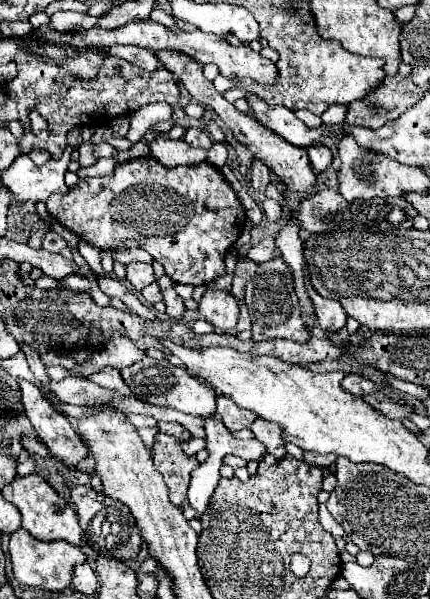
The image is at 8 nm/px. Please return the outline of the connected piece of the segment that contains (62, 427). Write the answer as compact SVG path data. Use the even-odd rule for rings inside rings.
M19 380L19 388L25 414L53 456L67 466L75 466L79 460L83 460L87 456L87 446L73 432L69 420L49 404L39 386L29 380Z

